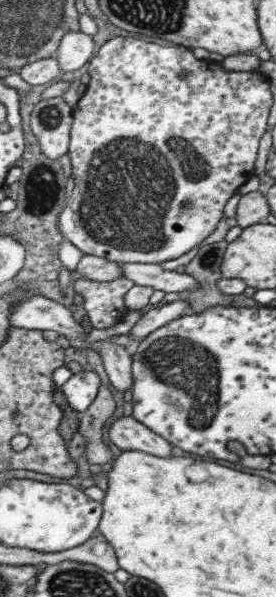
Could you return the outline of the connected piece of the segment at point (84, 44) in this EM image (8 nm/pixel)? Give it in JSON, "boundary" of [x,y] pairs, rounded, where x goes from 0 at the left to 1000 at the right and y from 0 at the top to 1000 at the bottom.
{"boundary":[[[243,52],[217,64],[196,94],[221,122],[246,124],[250,119],[275,119],[312,109],[333,89],[341,89],[333,62],[290,52]]]}

